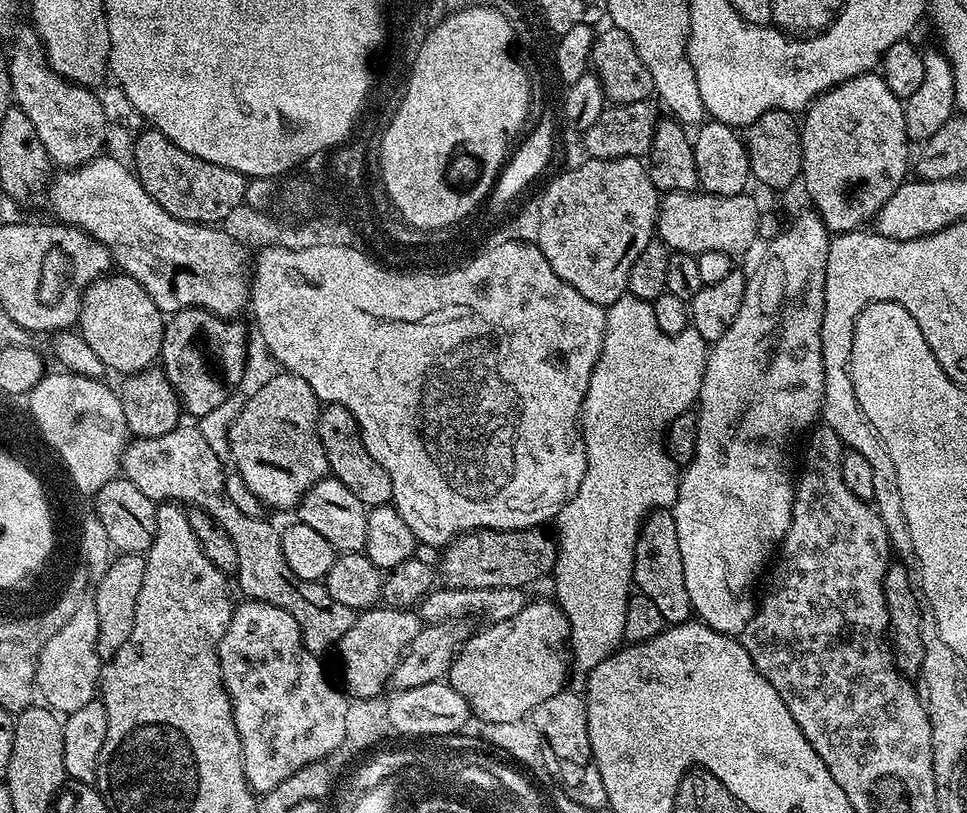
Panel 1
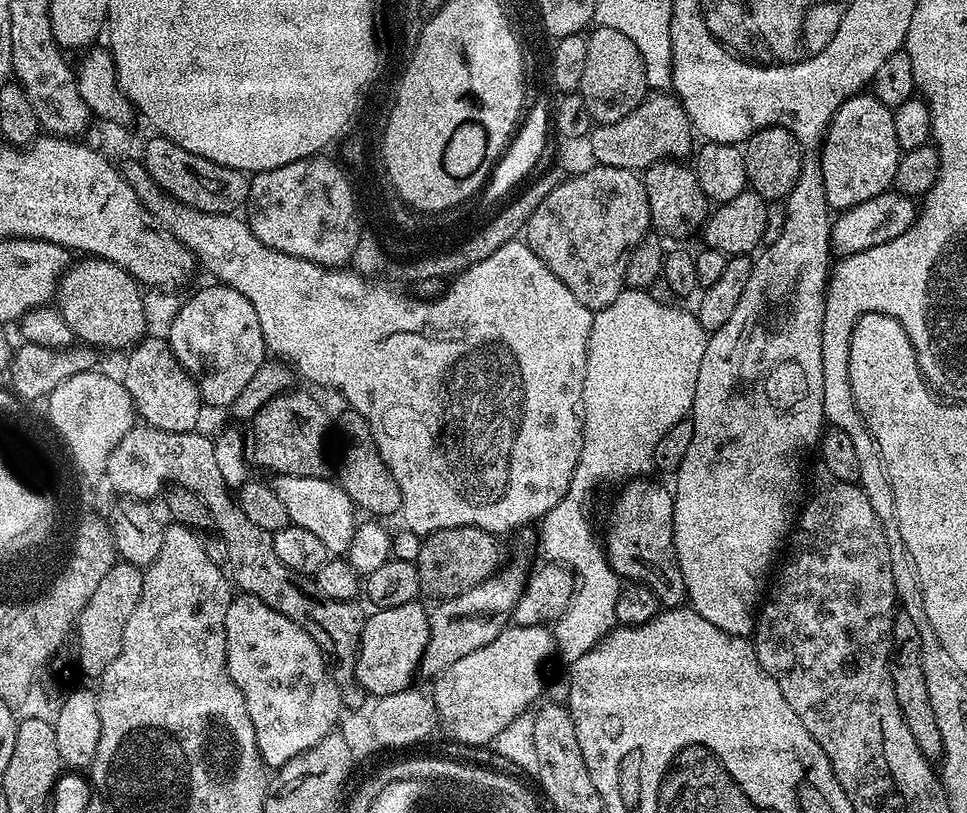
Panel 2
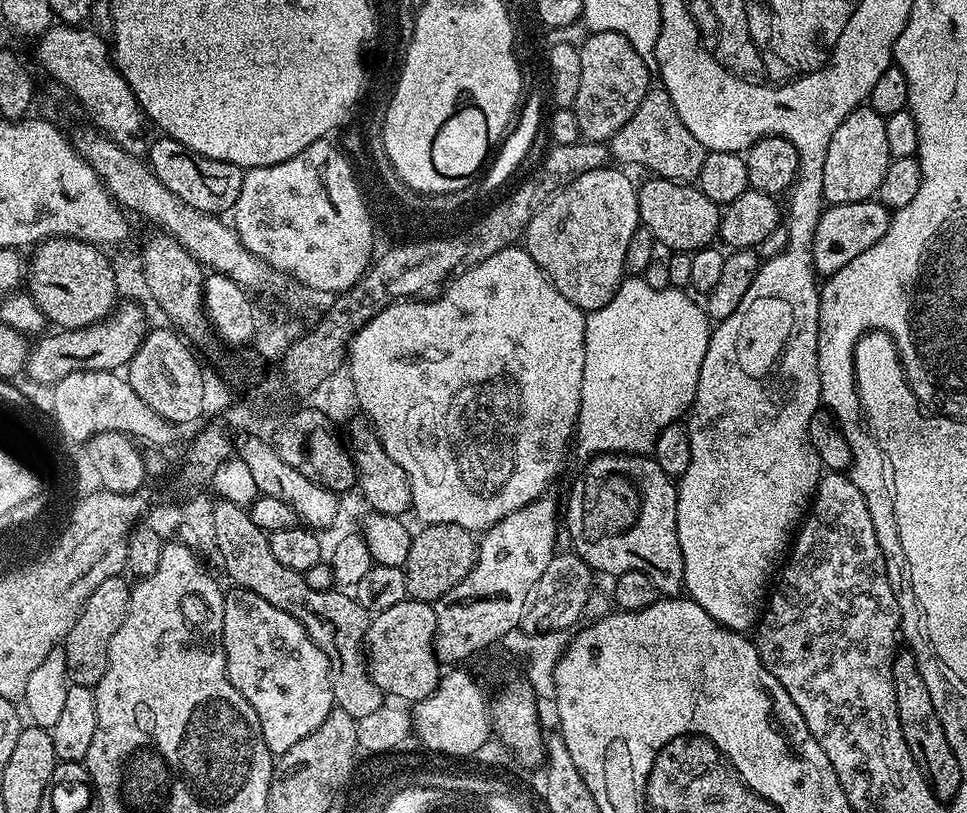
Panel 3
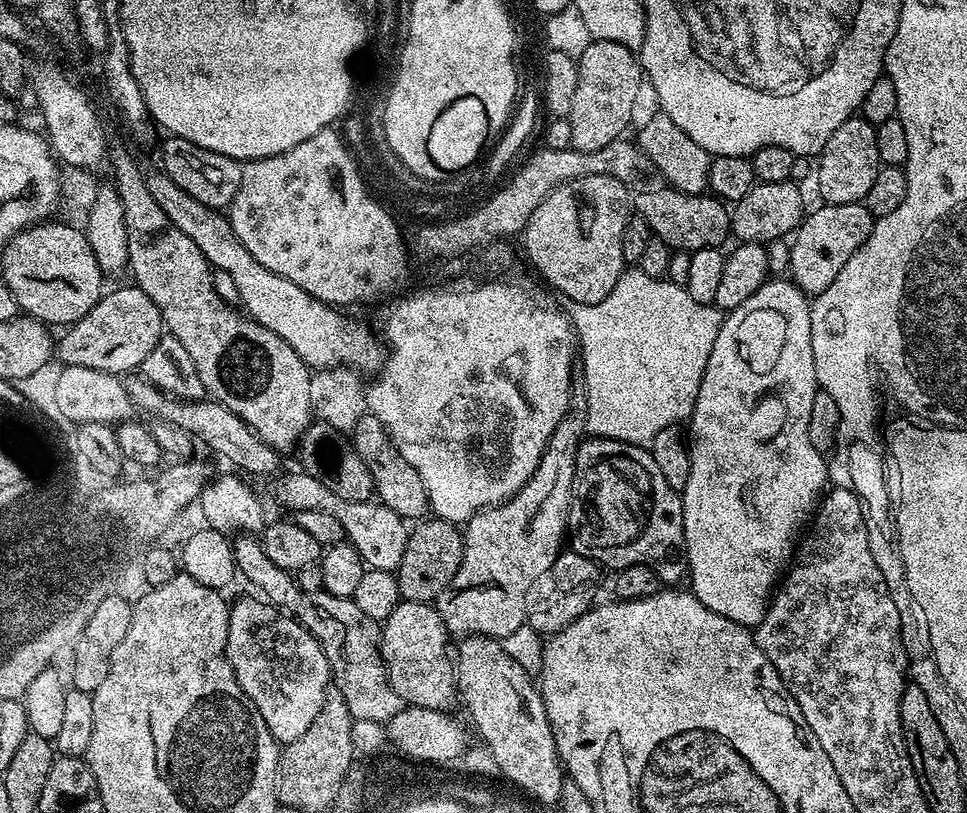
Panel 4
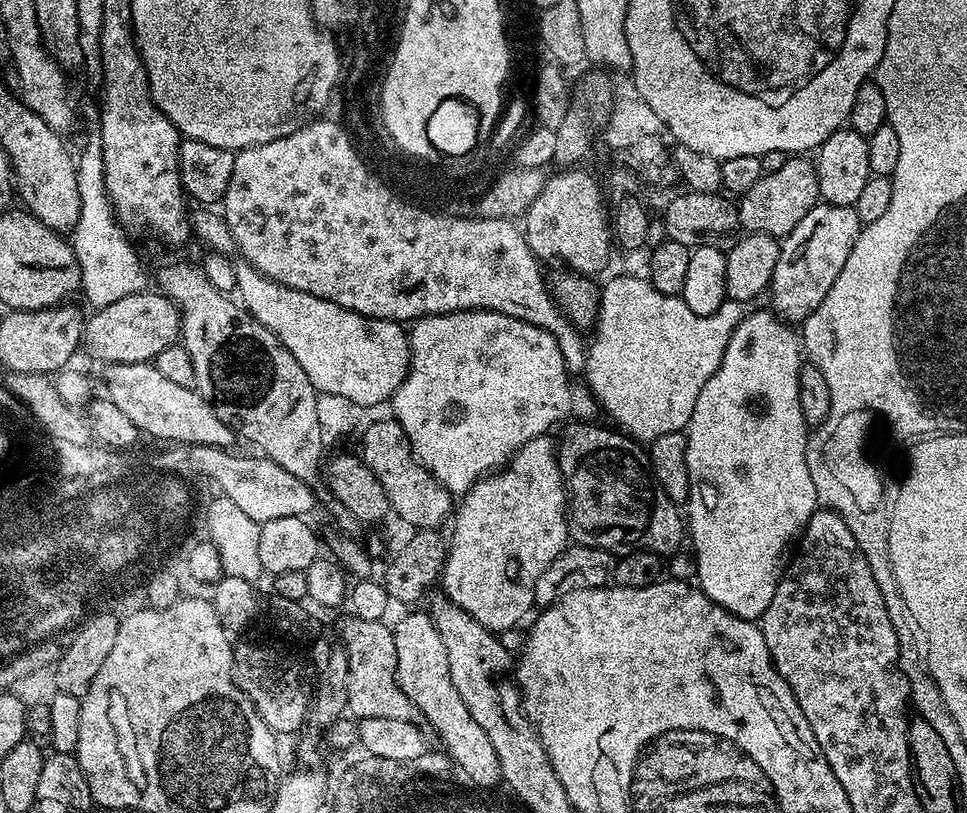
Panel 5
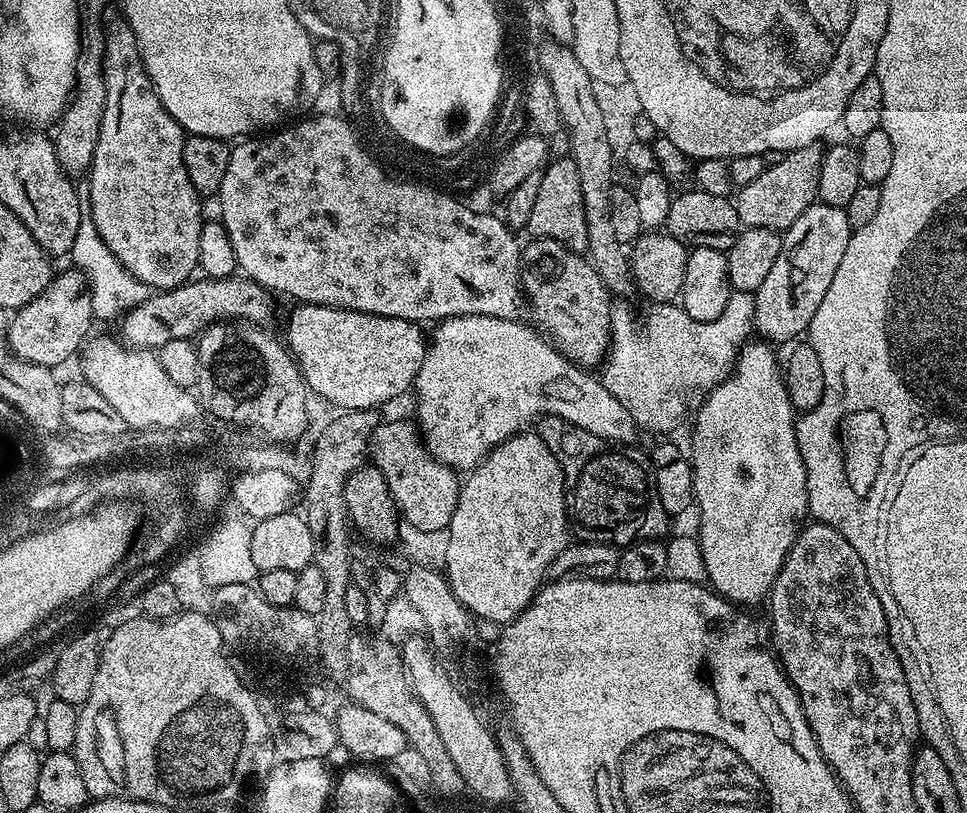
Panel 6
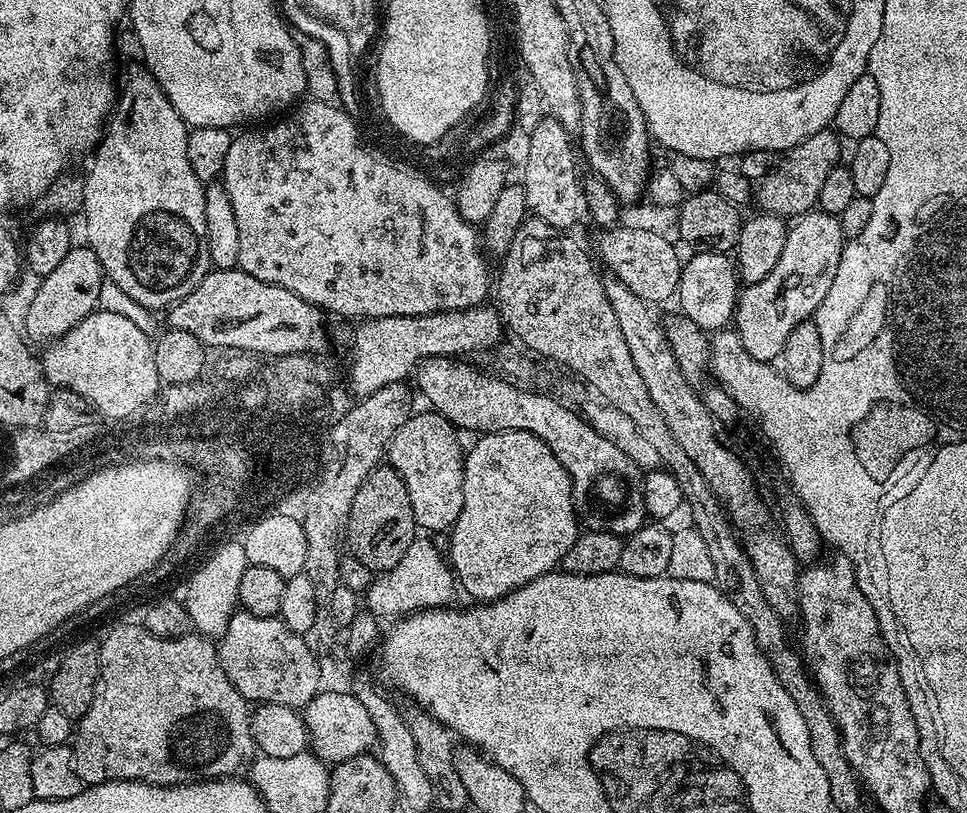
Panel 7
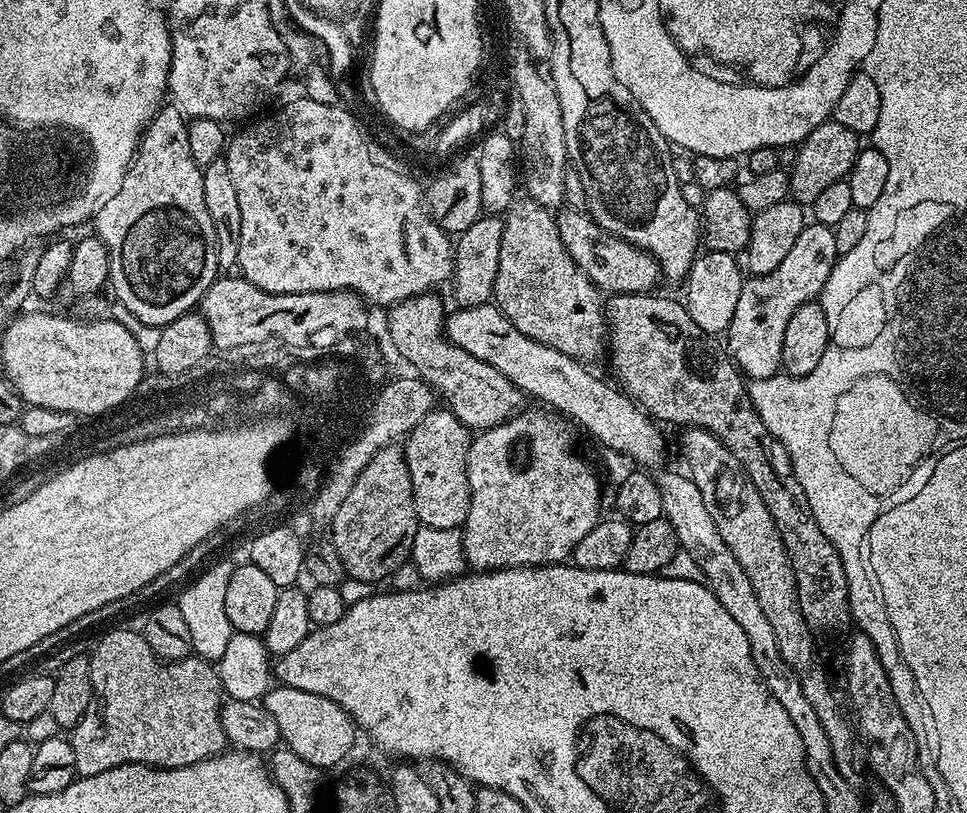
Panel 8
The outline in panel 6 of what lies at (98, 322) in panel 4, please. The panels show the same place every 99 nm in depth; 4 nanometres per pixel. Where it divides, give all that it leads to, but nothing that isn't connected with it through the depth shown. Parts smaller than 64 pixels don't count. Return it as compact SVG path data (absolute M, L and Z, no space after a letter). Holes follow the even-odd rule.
M230 276L227 280L196 278L177 288L157 291L148 299L134 306L119 321L125 344L133 348L158 350L171 340L187 340L195 337L212 324L221 322L264 322L272 312L273 297L261 284L253 280Z

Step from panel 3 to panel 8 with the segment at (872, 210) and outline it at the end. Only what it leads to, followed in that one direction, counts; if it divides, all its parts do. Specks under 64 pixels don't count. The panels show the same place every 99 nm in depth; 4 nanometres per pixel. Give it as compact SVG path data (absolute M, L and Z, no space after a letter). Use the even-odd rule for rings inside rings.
M808 222L794 241L794 247L787 252L786 258L782 258L778 270L770 270L770 274L761 276L749 275L745 279L738 307L734 309L734 318L726 333L728 354L745 377L765 380L781 371L782 338L786 338L786 322L790 322L798 306L819 297L837 259L832 228L827 224Z

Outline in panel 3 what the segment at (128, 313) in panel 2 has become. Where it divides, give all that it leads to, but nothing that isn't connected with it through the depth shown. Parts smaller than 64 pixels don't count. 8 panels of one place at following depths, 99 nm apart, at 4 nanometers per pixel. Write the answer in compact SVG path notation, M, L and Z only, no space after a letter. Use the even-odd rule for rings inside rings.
M53 236L51 240L41 240L39 244L35 245L31 249L32 252L32 264L30 260L30 271L26 276L26 291L28 295L34 298L34 302L38 306L38 310L42 310L42 314L44 315L45 321L49 325L55 326L60 330L67 330L70 328L85 328L86 326L90 326L91 324L96 324L99 320L105 320L113 312L113 310L117 307L118 304L118 293L115 288L115 280L114 280L114 270L112 269L112 261L110 259L109 254L107 255L104 252L105 249L103 247L87 244L84 240L71 240L68 236Z

